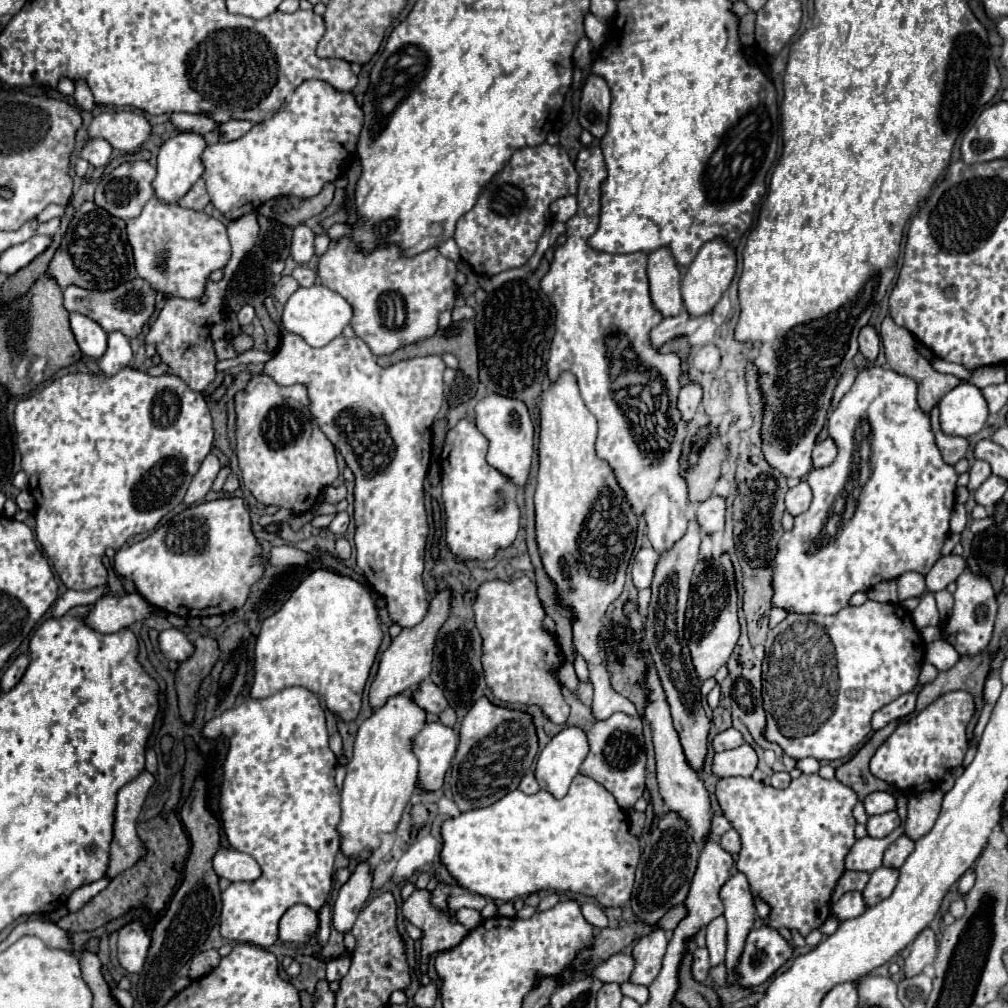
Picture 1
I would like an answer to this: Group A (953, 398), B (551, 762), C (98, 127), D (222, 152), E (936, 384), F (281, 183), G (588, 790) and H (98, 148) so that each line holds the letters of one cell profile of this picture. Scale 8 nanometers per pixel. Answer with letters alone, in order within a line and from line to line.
A
B
C
D F
E
G
H

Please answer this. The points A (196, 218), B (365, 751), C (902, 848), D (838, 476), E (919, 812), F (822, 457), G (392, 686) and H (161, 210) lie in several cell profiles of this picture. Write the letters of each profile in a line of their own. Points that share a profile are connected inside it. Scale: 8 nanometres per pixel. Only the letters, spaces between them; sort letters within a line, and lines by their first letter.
A H
B
C
D
E
F
G

